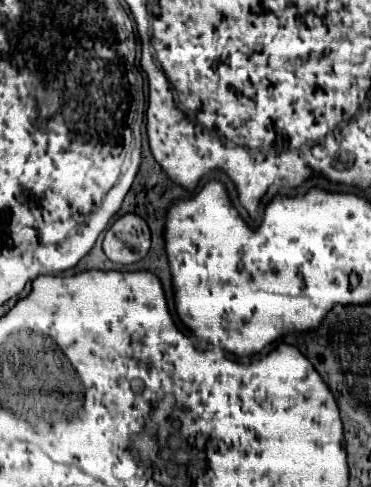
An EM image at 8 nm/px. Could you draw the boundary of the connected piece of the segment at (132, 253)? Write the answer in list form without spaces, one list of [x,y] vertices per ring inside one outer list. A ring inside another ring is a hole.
[[[133,212],[117,218],[105,232],[103,250],[109,260],[119,264],[133,264],[145,258],[151,244],[151,232],[147,222]]]

